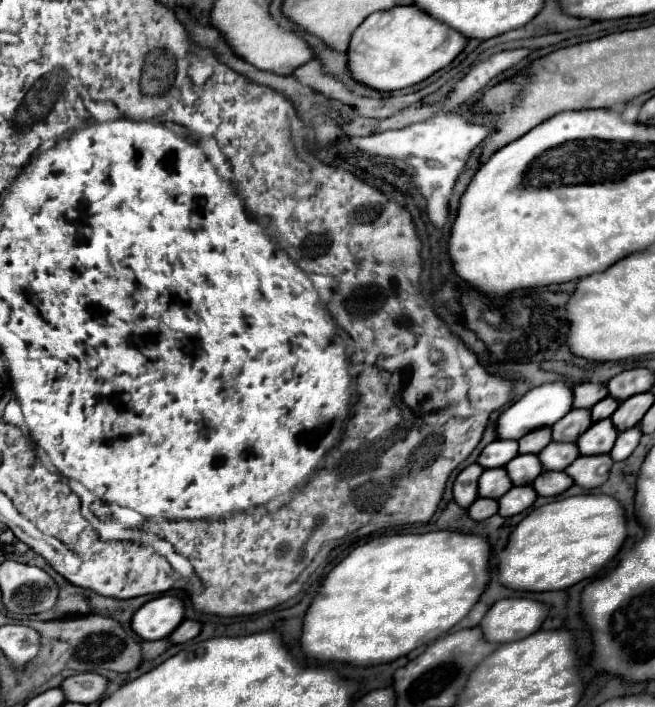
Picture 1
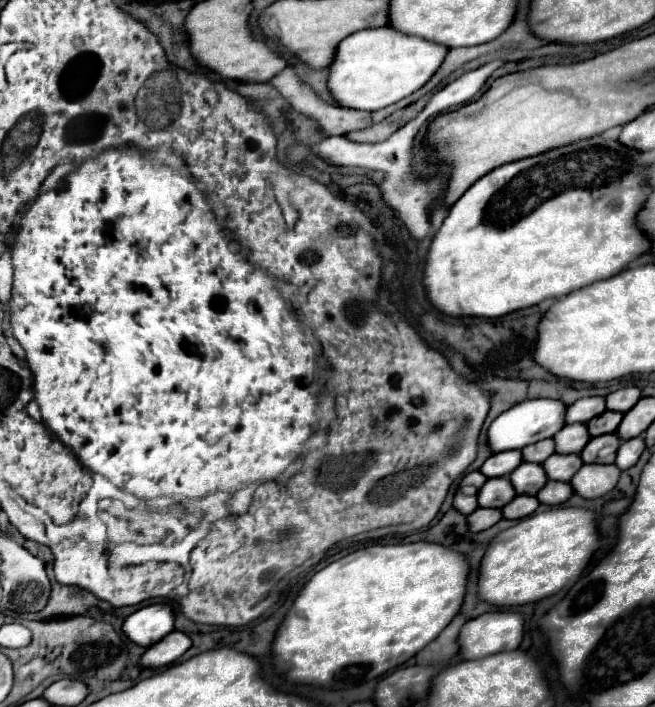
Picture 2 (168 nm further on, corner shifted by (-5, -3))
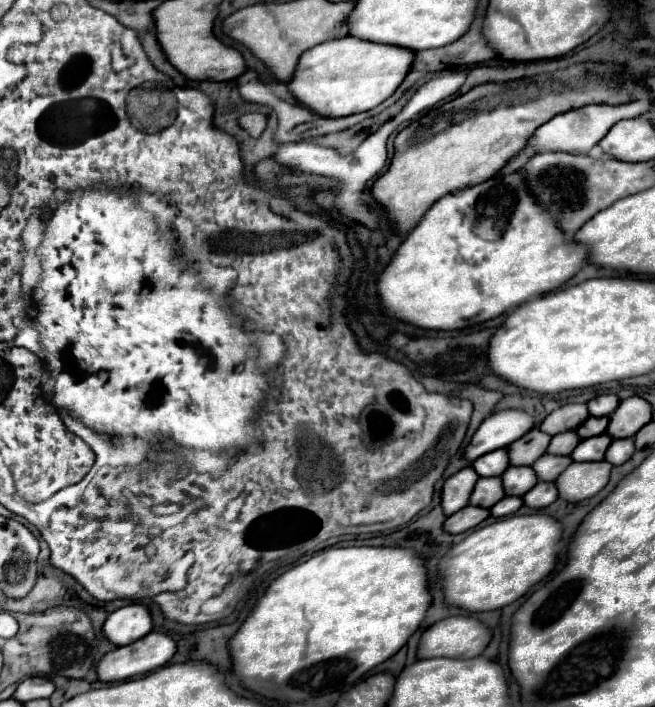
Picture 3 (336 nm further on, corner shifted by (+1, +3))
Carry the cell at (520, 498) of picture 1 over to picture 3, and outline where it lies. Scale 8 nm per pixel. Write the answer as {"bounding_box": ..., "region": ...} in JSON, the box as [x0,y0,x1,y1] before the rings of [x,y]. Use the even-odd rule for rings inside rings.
{"bounding_box":[490,496,524,518],"region":[[[504,496],[496,506],[492,506],[490,508],[490,512],[492,512],[492,516],[496,516],[496,518],[502,518],[502,516],[510,516],[510,514],[514,514],[514,512],[518,512],[520,508],[522,508],[522,504],[524,504],[524,500],[522,498],[512,498],[512,496]]]}

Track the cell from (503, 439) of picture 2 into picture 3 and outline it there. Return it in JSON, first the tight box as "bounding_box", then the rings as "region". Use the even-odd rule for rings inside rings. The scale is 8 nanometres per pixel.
{"bounding_box":[464,410,538,462],"region":[[[498,410],[480,424],[464,450],[464,458],[474,462],[476,458],[492,450],[508,448],[512,442],[516,442],[516,438],[522,438],[524,434],[528,434],[528,430],[536,426],[538,422],[526,410]]]}

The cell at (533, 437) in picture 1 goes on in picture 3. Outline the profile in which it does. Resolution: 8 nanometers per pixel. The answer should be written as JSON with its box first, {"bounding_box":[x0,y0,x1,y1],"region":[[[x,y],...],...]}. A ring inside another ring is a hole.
{"bounding_box":[508,428,550,466],"region":[[[538,428],[530,430],[526,436],[522,436],[520,440],[516,440],[508,446],[510,464],[514,464],[514,466],[532,466],[548,450],[548,442],[550,442],[548,434],[544,434]]]}

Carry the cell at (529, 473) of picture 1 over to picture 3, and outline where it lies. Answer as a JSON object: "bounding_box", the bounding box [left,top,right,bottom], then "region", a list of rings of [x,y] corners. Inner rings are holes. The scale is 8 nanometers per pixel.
{"bounding_box":[502,466,538,496],"region":[[[508,466],[508,470],[502,474],[502,482],[508,496],[524,496],[536,486],[538,478],[532,466]]]}

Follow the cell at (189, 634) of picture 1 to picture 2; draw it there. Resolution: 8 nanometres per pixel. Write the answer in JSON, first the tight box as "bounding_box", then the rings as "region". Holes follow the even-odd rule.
{"bounding_box":[138,632,190,668],"region":[[[170,632],[168,636],[164,636],[160,642],[152,644],[150,648],[146,648],[146,652],[140,656],[138,666],[140,668],[162,668],[168,666],[172,662],[176,662],[188,648],[190,648],[190,638],[184,632]]]}

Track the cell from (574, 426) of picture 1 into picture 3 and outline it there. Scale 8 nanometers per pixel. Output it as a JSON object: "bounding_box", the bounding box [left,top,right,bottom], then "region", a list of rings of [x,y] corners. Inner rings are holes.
{"bounding_box":[548,430,580,456],"region":[[[568,430],[564,434],[556,434],[552,436],[552,442],[548,446],[548,454],[562,454],[562,456],[570,456],[572,450],[578,446],[580,438],[574,430]]]}

